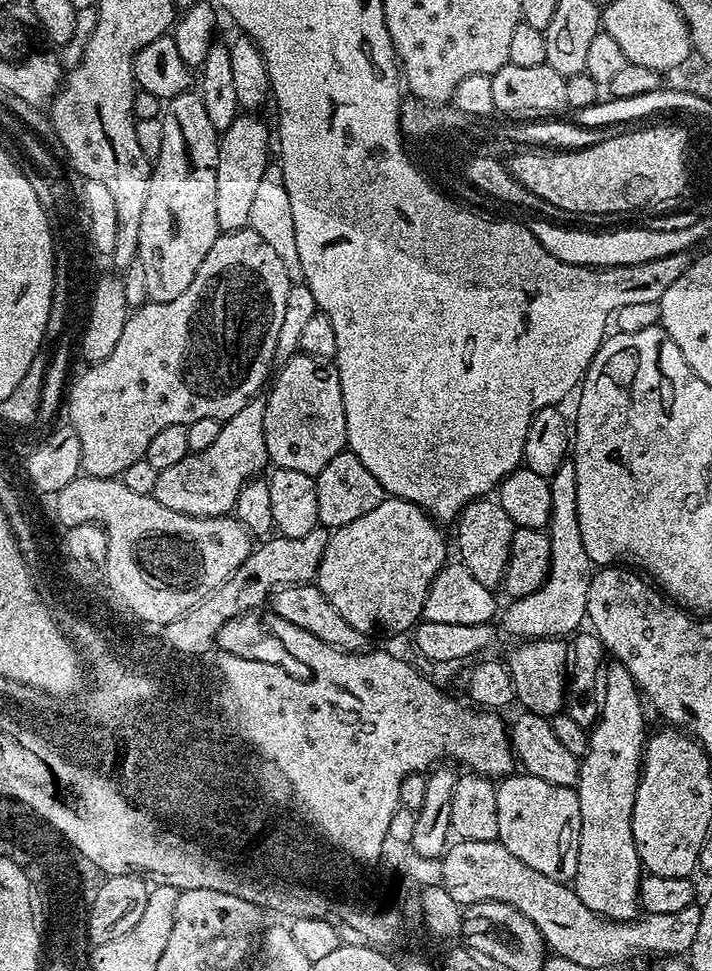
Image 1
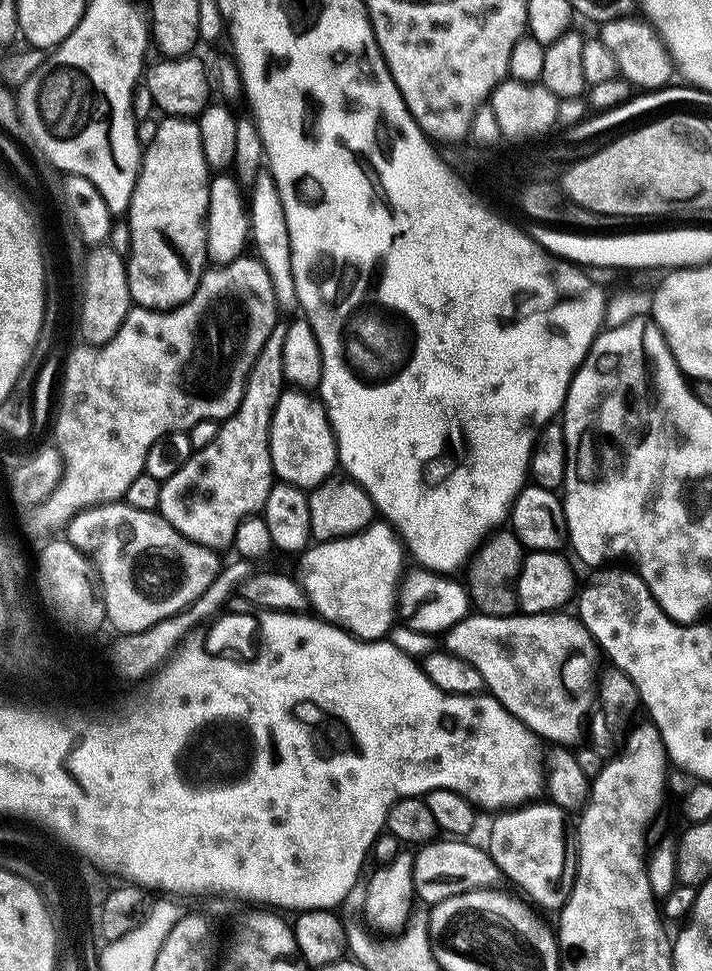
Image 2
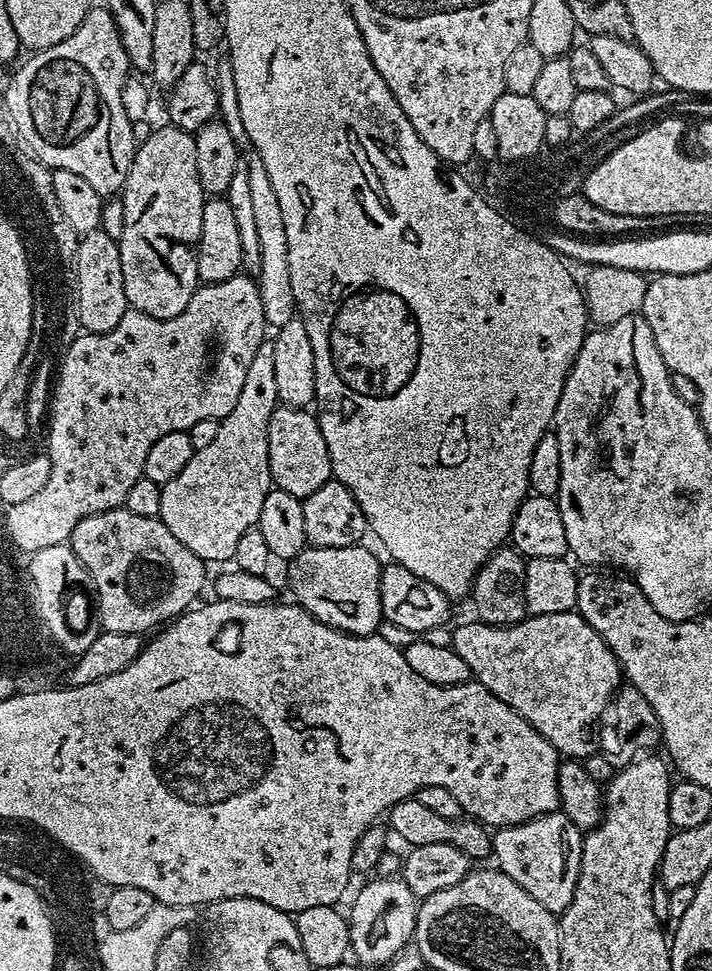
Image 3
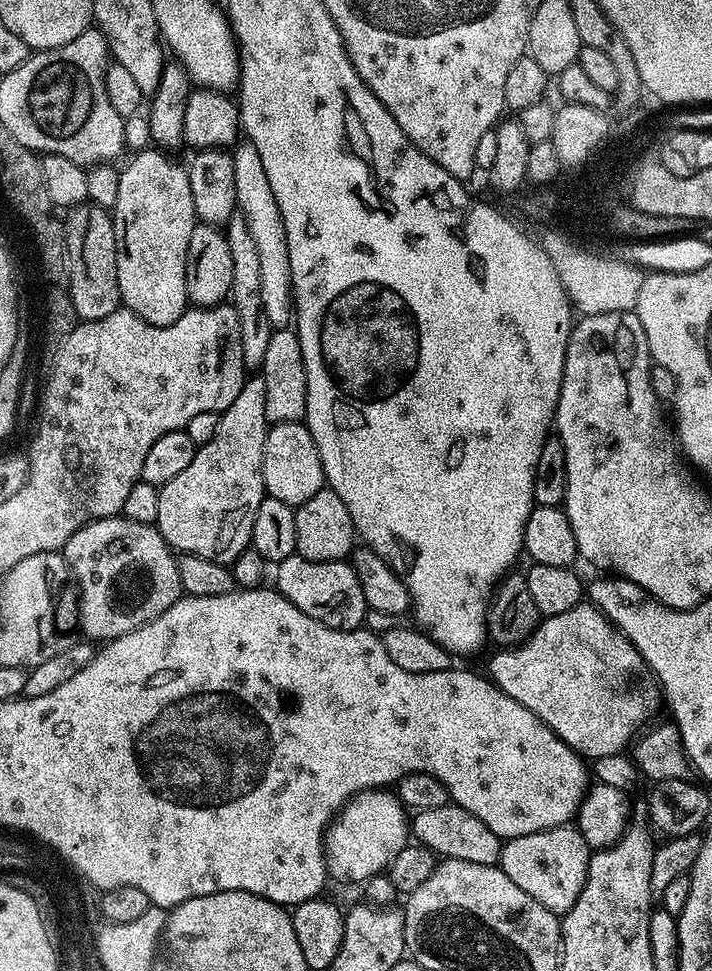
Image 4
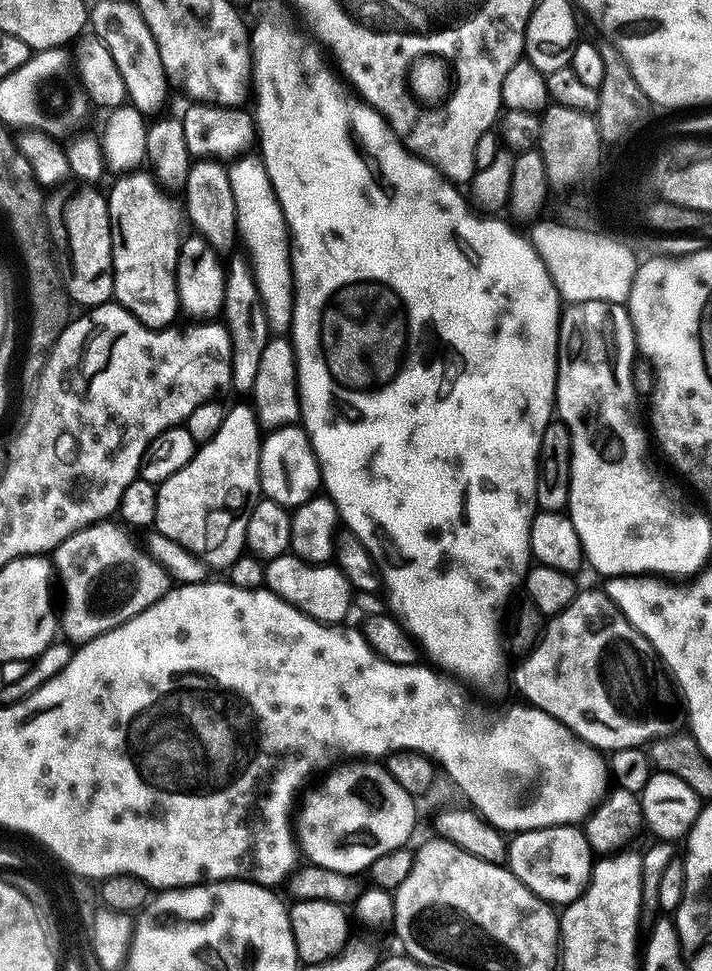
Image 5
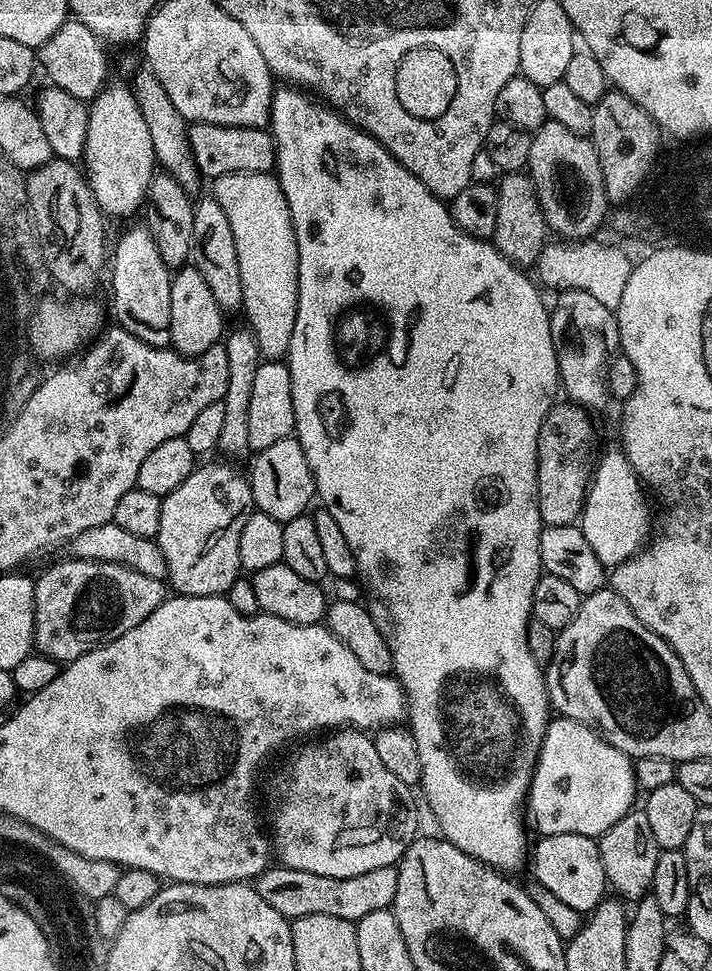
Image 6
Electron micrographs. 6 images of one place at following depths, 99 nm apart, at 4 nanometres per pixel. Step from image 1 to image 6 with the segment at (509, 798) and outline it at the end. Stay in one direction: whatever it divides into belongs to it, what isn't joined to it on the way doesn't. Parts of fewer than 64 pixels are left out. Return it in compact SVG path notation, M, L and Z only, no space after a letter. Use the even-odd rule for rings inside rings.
M554 834L553 836L540 836L537 844L530 848L530 868L532 864L531 879L542 886L546 886L555 897L572 906L581 914L591 914L592 911L606 896L606 881L602 870L602 858L600 857L599 843L593 837L582 834Z

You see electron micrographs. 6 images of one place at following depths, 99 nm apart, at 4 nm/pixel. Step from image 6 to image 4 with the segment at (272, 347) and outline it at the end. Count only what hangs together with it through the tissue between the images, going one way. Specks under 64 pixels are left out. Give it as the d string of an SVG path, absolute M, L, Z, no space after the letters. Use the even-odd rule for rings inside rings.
M250 142L237 143L232 152L232 161L236 207L246 218L246 226L250 226L250 234L258 246L258 267L262 269L262 306L273 329L286 328L294 320L294 297L284 219L278 210L274 190L270 190L270 178L266 178L266 170L262 170L262 158L258 158L255 146Z

